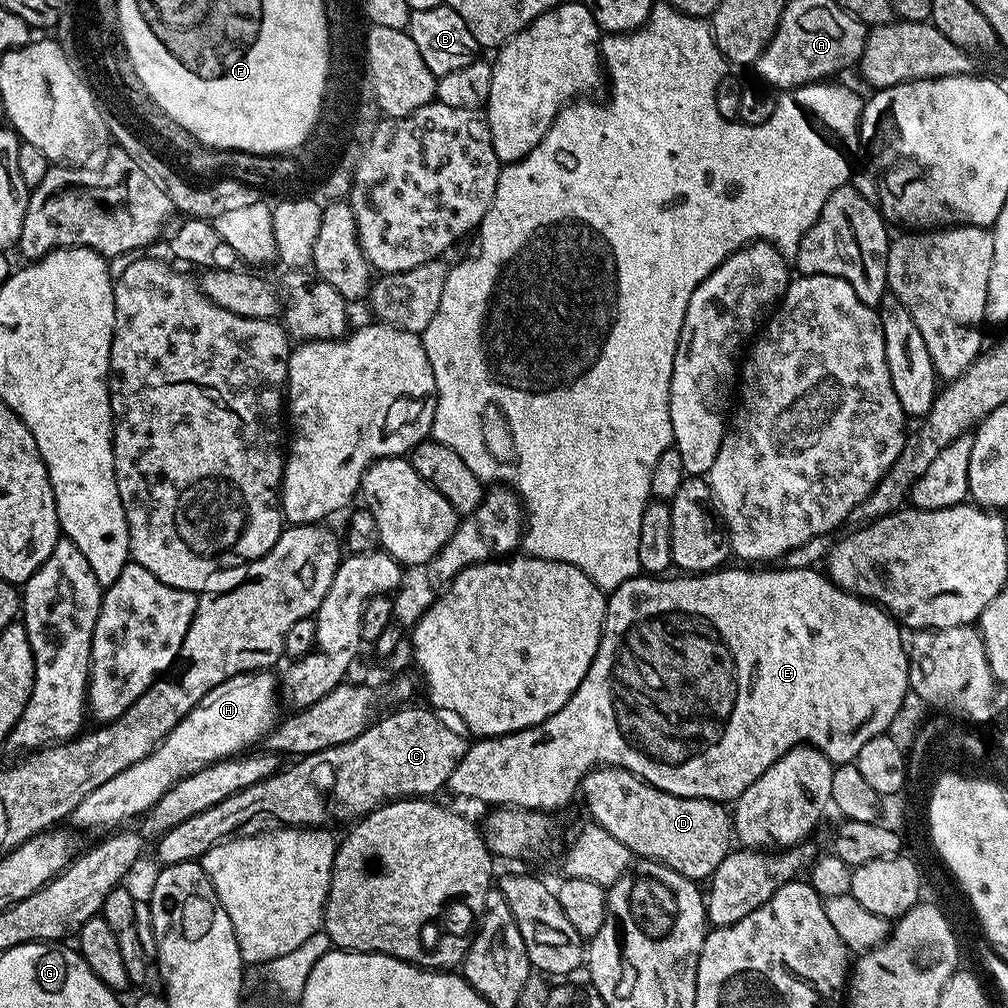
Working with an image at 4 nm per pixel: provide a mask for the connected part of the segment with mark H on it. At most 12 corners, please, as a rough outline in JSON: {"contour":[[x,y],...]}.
{"contour":[[278,680],[214,686],[149,756],[70,817],[119,829],[183,776],[259,745],[278,724]]}

